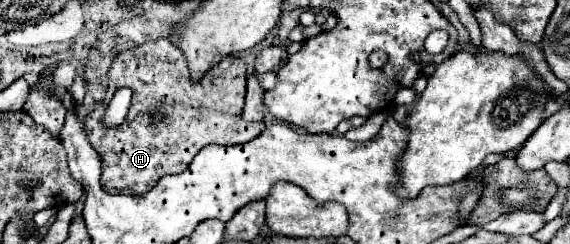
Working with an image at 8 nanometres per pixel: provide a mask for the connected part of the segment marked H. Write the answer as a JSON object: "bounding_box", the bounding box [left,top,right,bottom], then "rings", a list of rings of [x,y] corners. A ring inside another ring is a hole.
{"bounding_box":[85,38,265,194],"rings":[[[169,38],[121,52],[109,68],[107,96],[85,116],[87,138],[103,160],[101,184],[105,188],[145,194],[161,176],[185,172],[195,154],[209,144],[235,146],[255,140],[265,130],[265,122],[247,122],[241,116],[245,106],[245,72],[245,60],[229,54],[201,82],[193,82],[185,56]],[[123,86],[133,90],[129,114],[117,128],[107,128],[103,116],[113,94]],[[155,112],[163,114],[159,122],[153,120]]]}

